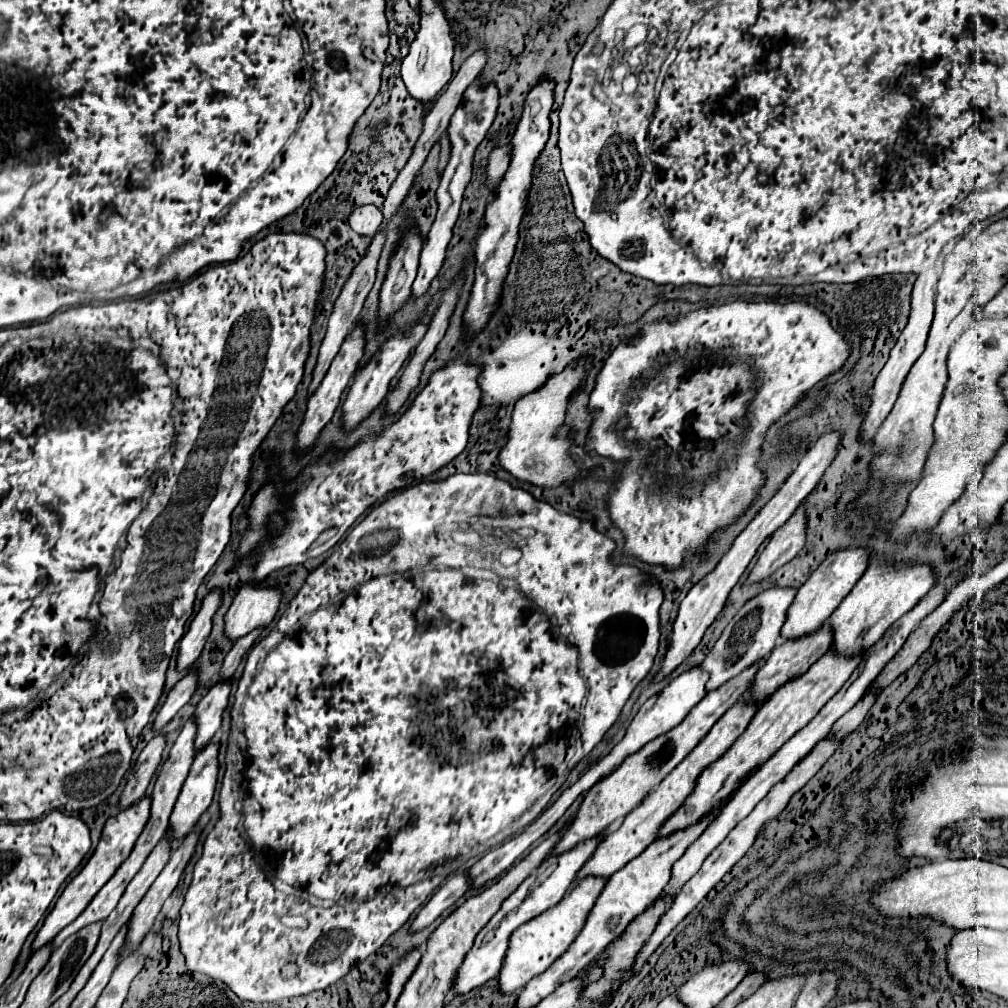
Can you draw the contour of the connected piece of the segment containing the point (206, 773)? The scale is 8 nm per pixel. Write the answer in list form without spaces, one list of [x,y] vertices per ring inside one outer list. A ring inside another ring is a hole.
[[[206,745],[194,759],[188,779],[184,781],[184,787],[178,795],[178,801],[174,805],[174,811],[170,815],[170,827],[166,831],[166,835],[174,841],[180,843],[188,833],[192,833],[192,829],[196,827],[196,823],[200,821],[202,813],[210,807],[212,797],[214,797],[214,787],[216,787],[216,775],[218,775],[218,745]]]

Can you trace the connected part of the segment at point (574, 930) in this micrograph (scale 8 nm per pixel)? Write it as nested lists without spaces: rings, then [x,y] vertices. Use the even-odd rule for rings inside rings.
[[[586,877],[582,879],[556,907],[544,911],[542,915],[534,917],[526,925],[520,925],[512,935],[510,935],[510,945],[500,969],[500,991],[502,993],[512,993],[518,987],[524,987],[534,975],[546,971],[554,959],[558,959],[568,945],[576,939],[580,929],[584,927],[586,915],[592,909],[594,901],[598,899],[606,879],[598,877]]]

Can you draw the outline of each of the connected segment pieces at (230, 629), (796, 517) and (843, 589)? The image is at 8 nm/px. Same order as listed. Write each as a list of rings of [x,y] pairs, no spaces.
[[[256,585],[240,589],[224,617],[226,639],[236,643],[252,629],[266,629],[278,611],[280,599],[282,593],[278,589],[264,589]]]
[[[800,505],[794,511],[794,515],[772,533],[770,543],[760,553],[746,583],[760,583],[766,577],[770,577],[776,569],[786,565],[790,559],[794,559],[796,553],[804,547],[804,539],[806,539],[806,517],[804,507]]]
[[[846,549],[828,555],[828,559],[810,575],[810,579],[798,589],[796,599],[792,601],[792,607],[788,607],[788,617],[784,621],[784,627],[780,631],[782,639],[800,639],[800,635],[808,635],[812,631],[818,631],[832,611],[840,605],[840,599],[852,591],[860,575],[864,575],[868,565],[868,551],[866,549]]]

